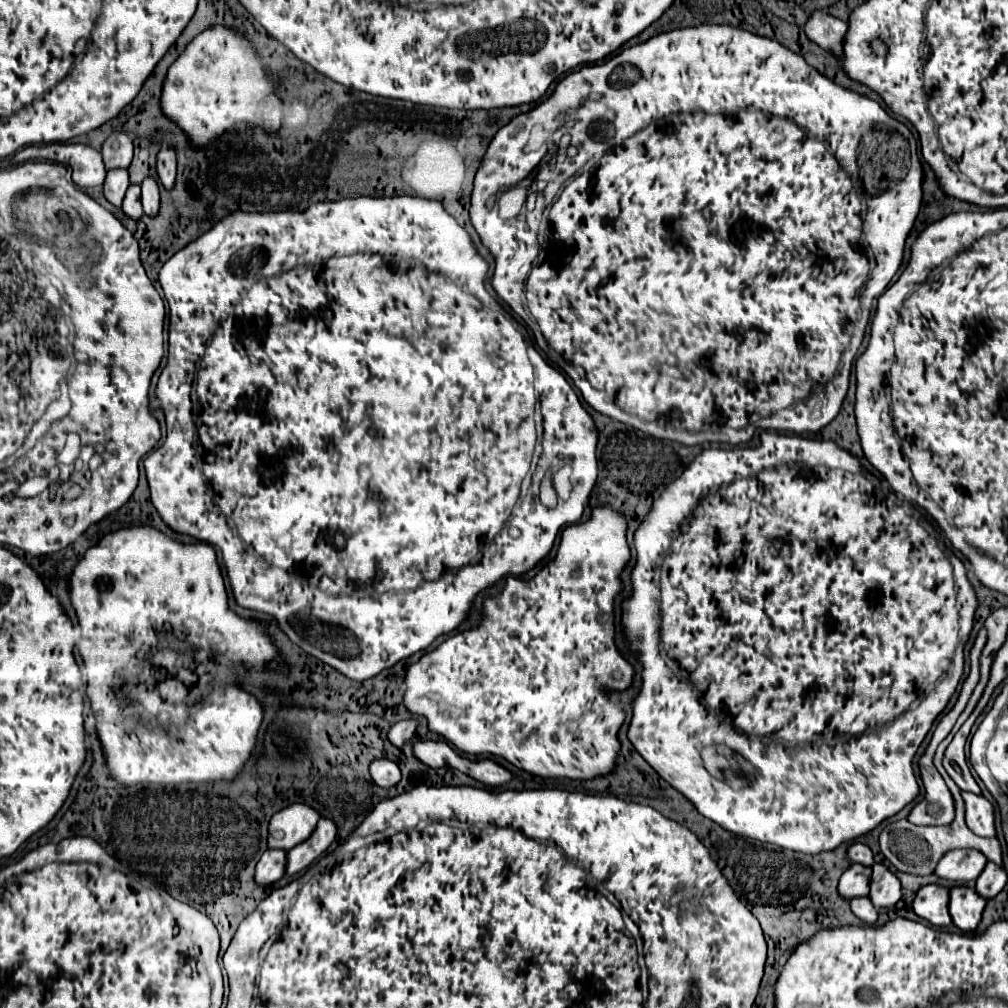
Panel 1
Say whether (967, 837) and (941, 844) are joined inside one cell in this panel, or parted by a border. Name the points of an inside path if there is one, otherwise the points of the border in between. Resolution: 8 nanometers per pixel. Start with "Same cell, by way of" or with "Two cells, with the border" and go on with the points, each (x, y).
Same cell, by way of (954, 842)

